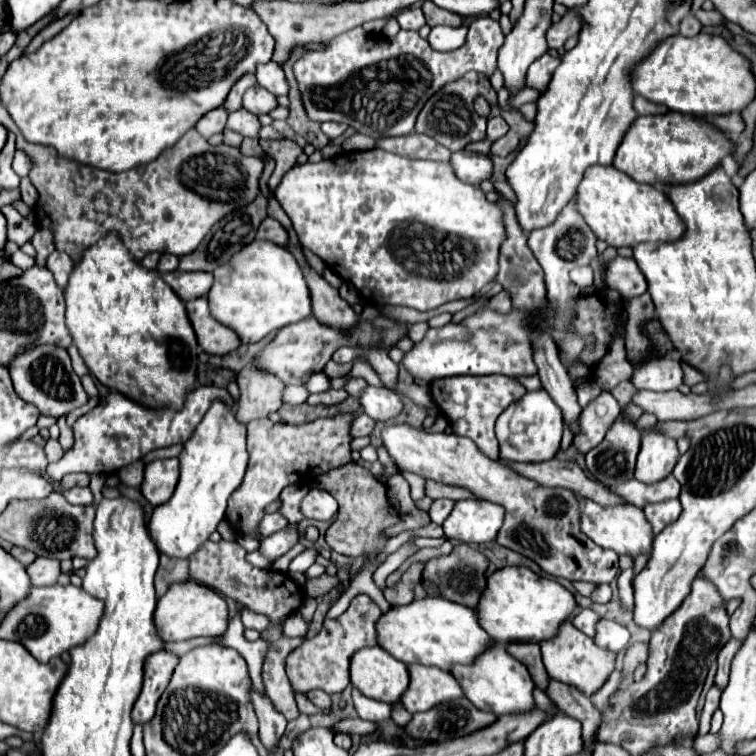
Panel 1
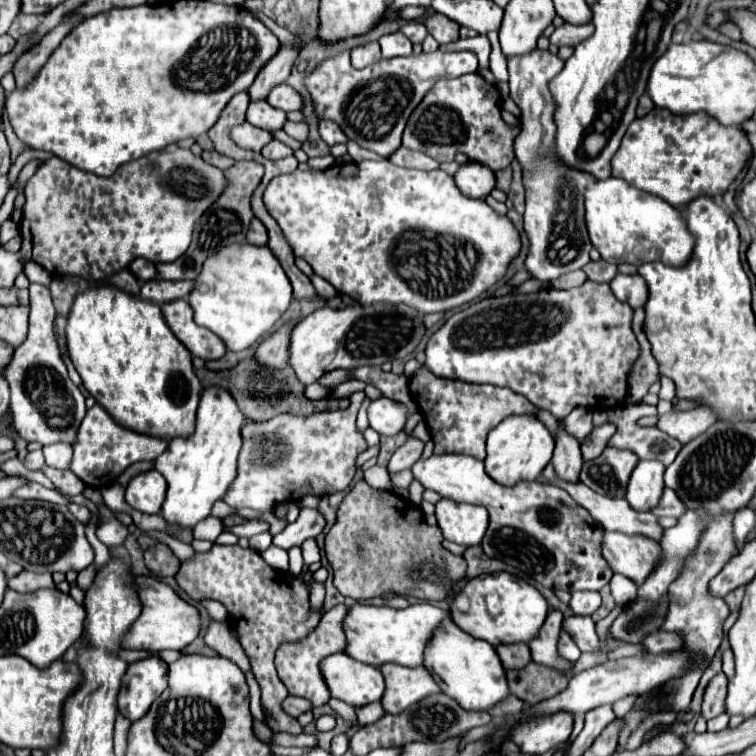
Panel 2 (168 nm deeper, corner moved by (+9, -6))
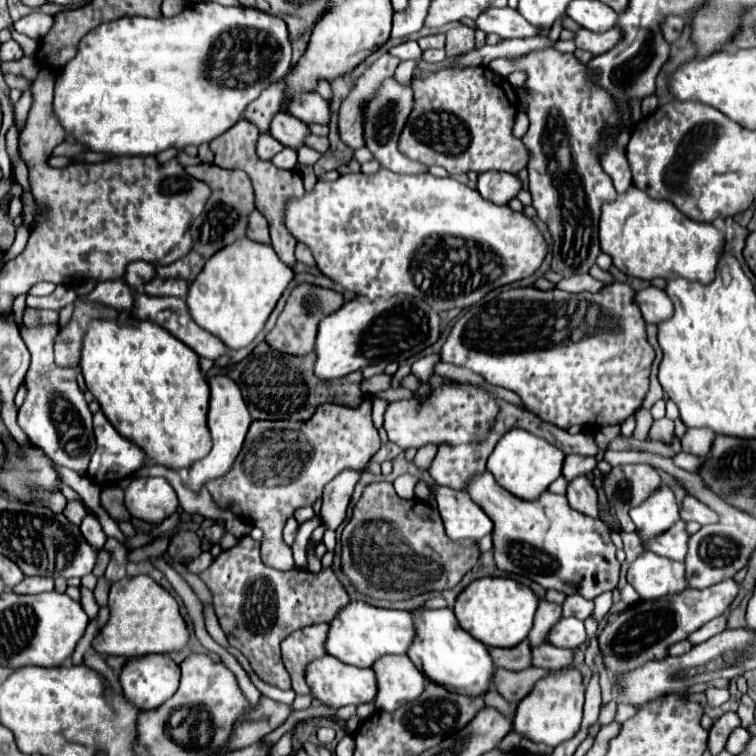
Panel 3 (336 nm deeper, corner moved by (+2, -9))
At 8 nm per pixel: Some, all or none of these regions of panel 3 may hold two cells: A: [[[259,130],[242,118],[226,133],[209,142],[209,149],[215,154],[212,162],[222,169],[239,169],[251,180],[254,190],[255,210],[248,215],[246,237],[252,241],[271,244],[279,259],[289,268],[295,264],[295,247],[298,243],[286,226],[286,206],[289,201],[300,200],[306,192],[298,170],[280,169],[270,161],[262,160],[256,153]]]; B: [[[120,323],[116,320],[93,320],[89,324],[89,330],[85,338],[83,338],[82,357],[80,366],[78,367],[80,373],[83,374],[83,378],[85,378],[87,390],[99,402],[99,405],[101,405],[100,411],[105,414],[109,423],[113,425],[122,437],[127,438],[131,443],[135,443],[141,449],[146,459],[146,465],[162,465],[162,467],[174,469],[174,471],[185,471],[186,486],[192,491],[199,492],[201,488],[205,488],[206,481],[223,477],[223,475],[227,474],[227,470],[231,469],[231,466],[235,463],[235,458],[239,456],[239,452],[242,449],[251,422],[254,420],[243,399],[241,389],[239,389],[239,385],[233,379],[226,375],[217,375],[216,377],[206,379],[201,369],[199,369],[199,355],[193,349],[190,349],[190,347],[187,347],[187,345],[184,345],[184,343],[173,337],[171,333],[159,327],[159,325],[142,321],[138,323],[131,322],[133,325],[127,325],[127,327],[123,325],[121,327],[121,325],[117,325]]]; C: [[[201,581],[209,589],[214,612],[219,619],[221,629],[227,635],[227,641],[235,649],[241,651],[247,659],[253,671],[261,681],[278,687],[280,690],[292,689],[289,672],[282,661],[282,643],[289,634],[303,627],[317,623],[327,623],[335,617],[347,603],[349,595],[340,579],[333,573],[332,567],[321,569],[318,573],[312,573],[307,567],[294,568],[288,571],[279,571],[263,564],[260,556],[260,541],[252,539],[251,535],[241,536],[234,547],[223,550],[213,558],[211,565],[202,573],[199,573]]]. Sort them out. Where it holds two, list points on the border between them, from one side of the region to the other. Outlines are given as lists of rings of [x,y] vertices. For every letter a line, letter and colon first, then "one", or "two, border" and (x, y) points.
A: two, border (255, 210), (267, 221), (270, 243)
B: two, border (206, 379), (209, 390), (206, 425), (211, 438), (211, 448), (205, 456), (185, 471)
C: one

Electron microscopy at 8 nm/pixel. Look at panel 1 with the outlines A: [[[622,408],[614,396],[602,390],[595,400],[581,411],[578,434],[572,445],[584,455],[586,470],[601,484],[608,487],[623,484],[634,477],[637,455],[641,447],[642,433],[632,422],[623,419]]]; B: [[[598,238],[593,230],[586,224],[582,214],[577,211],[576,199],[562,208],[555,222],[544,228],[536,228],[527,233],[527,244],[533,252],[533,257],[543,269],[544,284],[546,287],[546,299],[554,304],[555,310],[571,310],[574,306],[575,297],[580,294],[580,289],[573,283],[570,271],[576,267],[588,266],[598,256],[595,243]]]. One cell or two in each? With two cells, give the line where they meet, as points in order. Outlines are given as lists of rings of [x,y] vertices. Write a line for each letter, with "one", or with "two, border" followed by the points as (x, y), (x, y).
A: two, border (619, 414), (601, 441), (584, 455)
B: one

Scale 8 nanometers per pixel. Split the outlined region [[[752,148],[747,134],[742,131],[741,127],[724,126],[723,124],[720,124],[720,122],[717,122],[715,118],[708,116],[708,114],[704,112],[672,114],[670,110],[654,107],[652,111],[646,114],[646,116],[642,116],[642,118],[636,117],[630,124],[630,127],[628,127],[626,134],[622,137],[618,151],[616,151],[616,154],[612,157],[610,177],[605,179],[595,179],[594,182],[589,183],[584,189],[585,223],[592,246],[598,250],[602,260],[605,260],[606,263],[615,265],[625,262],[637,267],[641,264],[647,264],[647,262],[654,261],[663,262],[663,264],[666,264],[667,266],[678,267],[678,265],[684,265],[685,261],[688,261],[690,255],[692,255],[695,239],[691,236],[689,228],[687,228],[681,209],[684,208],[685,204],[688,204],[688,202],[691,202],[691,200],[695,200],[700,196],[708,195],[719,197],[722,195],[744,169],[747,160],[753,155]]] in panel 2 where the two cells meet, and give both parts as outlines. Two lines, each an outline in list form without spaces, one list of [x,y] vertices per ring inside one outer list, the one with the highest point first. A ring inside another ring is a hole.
[[[654,107],[628,127],[612,157],[611,176],[683,209],[700,196],[722,195],[753,155],[752,148],[739,126],[724,126],[704,112],[672,114]]]
[[[611,175],[589,183],[583,196],[589,238],[606,263],[618,265],[625,262],[637,267],[658,261],[678,267],[690,259],[695,239],[681,209]]]

